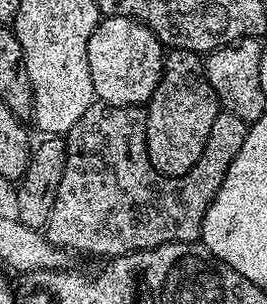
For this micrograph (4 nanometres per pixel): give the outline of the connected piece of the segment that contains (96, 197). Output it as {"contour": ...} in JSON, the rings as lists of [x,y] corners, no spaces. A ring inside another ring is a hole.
{"contour":[[[102,102],[92,104],[85,114],[81,114],[77,126],[65,133],[65,168],[61,174],[61,186],[57,186],[53,211],[45,225],[47,240],[68,253],[84,252],[87,256],[102,258],[124,256],[162,244],[198,241],[207,208],[217,190],[221,190],[221,182],[225,182],[233,158],[237,158],[237,150],[241,150],[241,142],[245,142],[248,127],[248,121],[237,118],[237,114],[220,110],[199,161],[183,176],[166,176],[152,166],[147,153],[147,113],[142,107],[126,108]]]}

